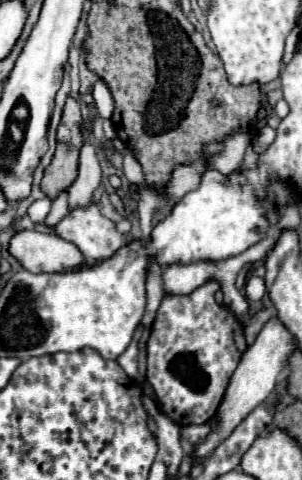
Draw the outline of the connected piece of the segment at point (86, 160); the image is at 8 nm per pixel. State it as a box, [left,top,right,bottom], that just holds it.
[69,139,101,207]

